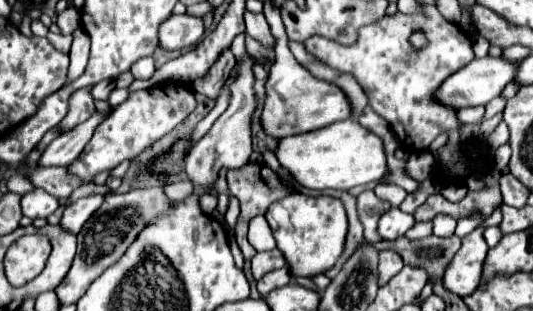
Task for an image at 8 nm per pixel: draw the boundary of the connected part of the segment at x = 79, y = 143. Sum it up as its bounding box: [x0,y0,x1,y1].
[40,111,108,165]

